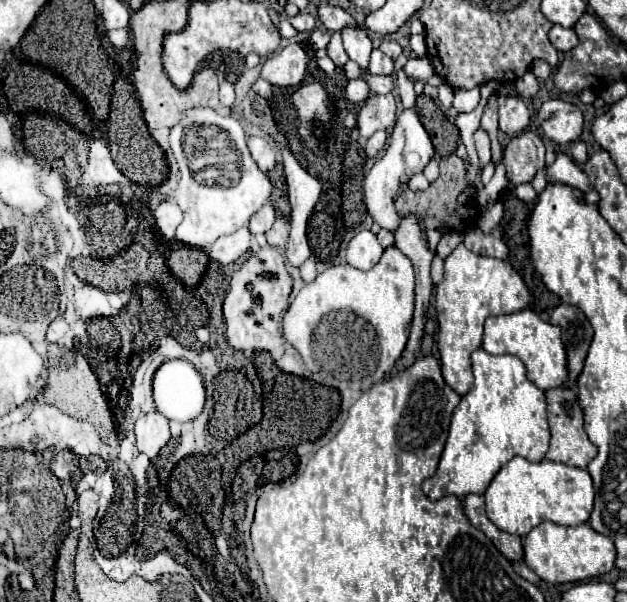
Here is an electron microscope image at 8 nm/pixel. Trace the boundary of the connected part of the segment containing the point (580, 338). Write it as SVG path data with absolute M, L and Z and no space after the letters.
M573 305L555 307L549 321L563 329L563 343L565 343L567 359L569 359L569 365L567 365L569 367L569 381L567 383L573 383L583 369L587 349L593 339L591 323L583 315L583 311Z

